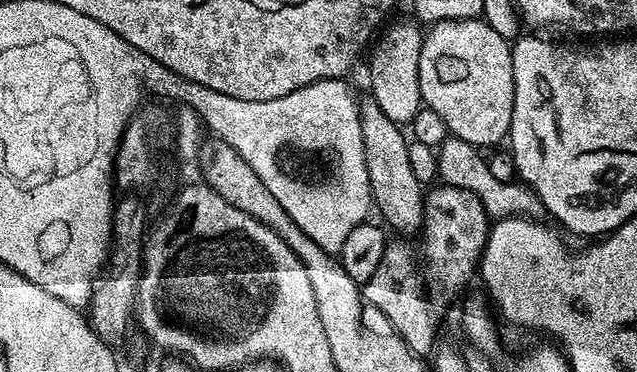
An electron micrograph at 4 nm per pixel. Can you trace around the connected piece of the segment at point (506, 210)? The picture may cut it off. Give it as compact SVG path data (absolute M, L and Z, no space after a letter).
M451 136L445 138L442 145L436 150L436 162L439 181L446 186L469 190L474 196L478 196L489 219L519 218L536 216L539 215L536 213L541 213L540 201L531 186L525 186L516 180L510 182L497 180L490 173L485 155L478 152L477 147L471 146L466 140Z

